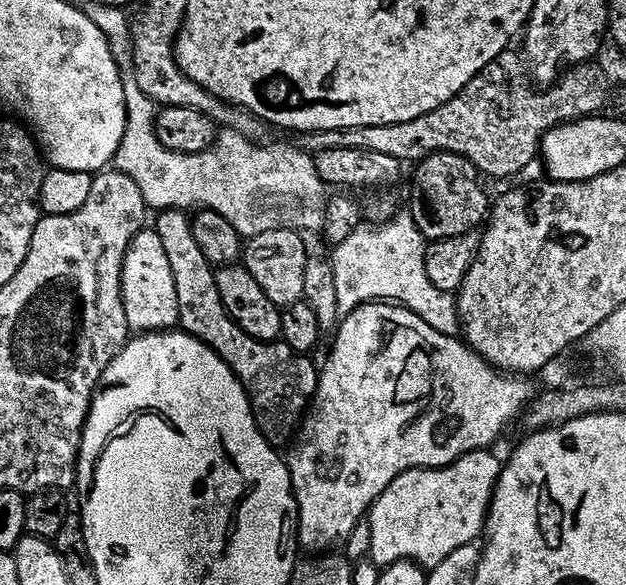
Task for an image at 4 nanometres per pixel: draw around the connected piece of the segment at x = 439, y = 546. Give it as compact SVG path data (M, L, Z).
M492 450L468 452L445 468L412 468L396 476L382 499L370 509L371 515L385 520L384 528L388 531L384 536L379 526L373 527L370 560L379 566L400 560L414 560L428 566L463 544L472 544L483 533L485 517L500 482L502 463L494 453Z

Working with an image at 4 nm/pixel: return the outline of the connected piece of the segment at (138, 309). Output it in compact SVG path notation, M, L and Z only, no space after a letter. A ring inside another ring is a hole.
M142 230L132 237L124 255L120 275L120 293L129 329L147 334L157 330L168 330L181 319L178 290L174 286L174 270L170 270L170 258L162 247L162 238L154 230Z

